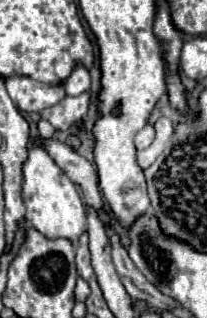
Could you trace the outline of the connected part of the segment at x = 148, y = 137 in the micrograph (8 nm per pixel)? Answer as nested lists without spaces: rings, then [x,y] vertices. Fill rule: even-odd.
[[[145,125],[145,127],[135,135],[135,147],[137,147],[137,149],[145,149],[145,147],[149,147],[149,145],[153,143],[153,139],[155,139],[153,127],[151,127],[151,125]]]

